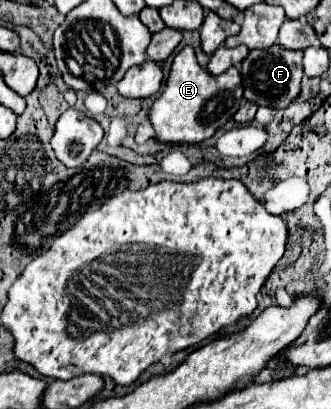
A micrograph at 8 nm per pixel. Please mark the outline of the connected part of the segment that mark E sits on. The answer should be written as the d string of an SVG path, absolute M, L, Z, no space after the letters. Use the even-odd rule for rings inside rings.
M185 47L173 59L171 73L165 81L163 93L149 109L149 121L155 129L155 139L159 143L175 143L175 145L195 145L209 139L219 127L223 127L239 109L243 101L243 85L237 67L227 69L221 75L209 75L199 67L195 59L195 51Z

